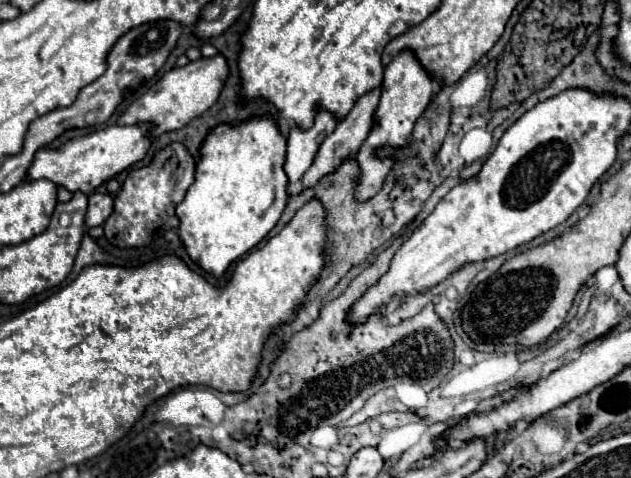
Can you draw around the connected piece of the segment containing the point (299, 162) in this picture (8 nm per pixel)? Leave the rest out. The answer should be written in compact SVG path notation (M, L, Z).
M317 113L315 123L311 129L303 131L299 127L291 127L289 131L289 139L287 139L287 157L285 157L285 173L289 177L289 183L299 181L305 171L311 167L315 153L319 149L319 145L323 143L323 139L327 135L333 133L337 121L331 113Z

